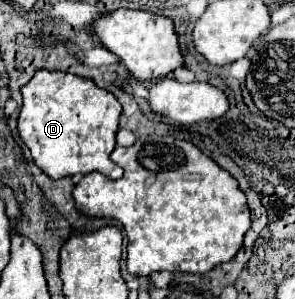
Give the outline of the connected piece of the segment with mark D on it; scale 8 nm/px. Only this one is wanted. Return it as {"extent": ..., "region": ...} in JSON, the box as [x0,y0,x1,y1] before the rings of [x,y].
{"extent":[19,70,123,180],"region":[[[39,70],[27,86],[21,88],[23,94],[23,108],[19,114],[19,134],[23,142],[29,146],[35,164],[49,174],[51,178],[65,178],[73,174],[89,174],[101,172],[111,180],[123,176],[123,170],[109,158],[115,148],[115,134],[119,130],[119,116],[121,104],[109,90],[99,88],[93,80],[75,76],[69,72],[49,72]]]}

